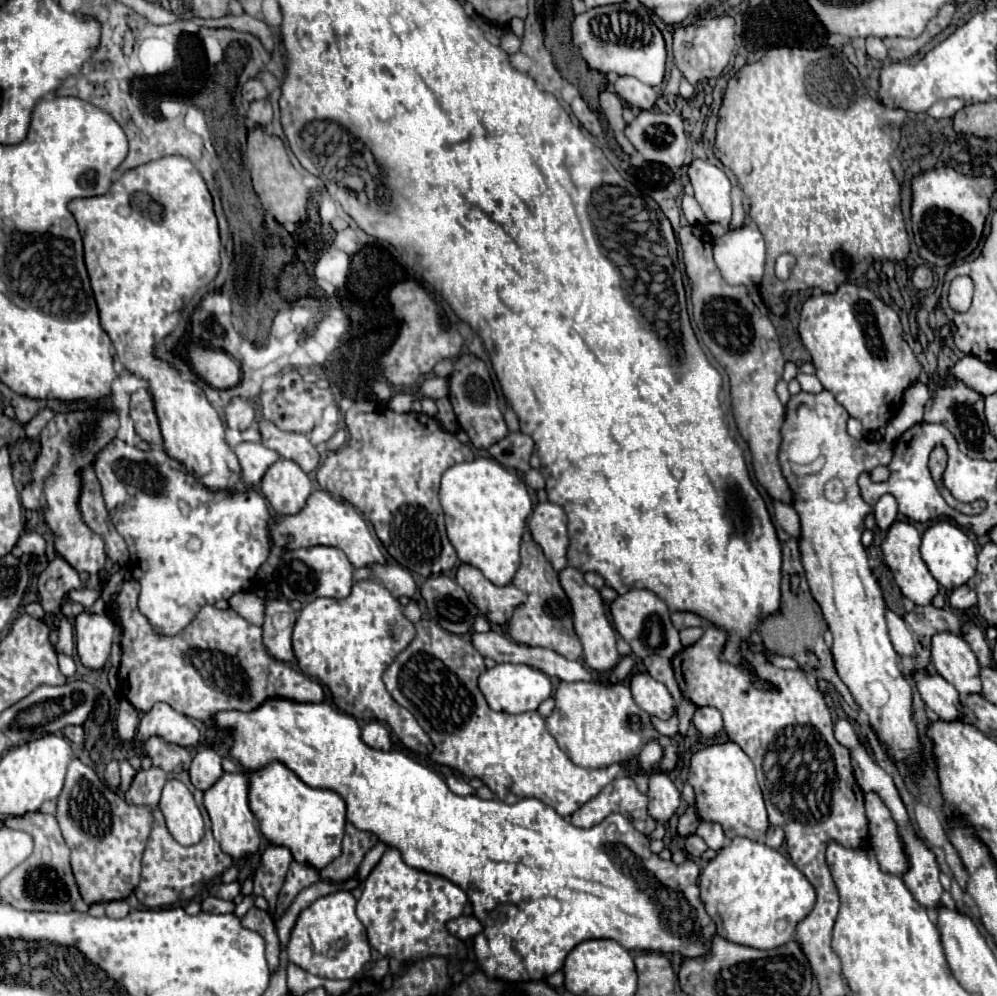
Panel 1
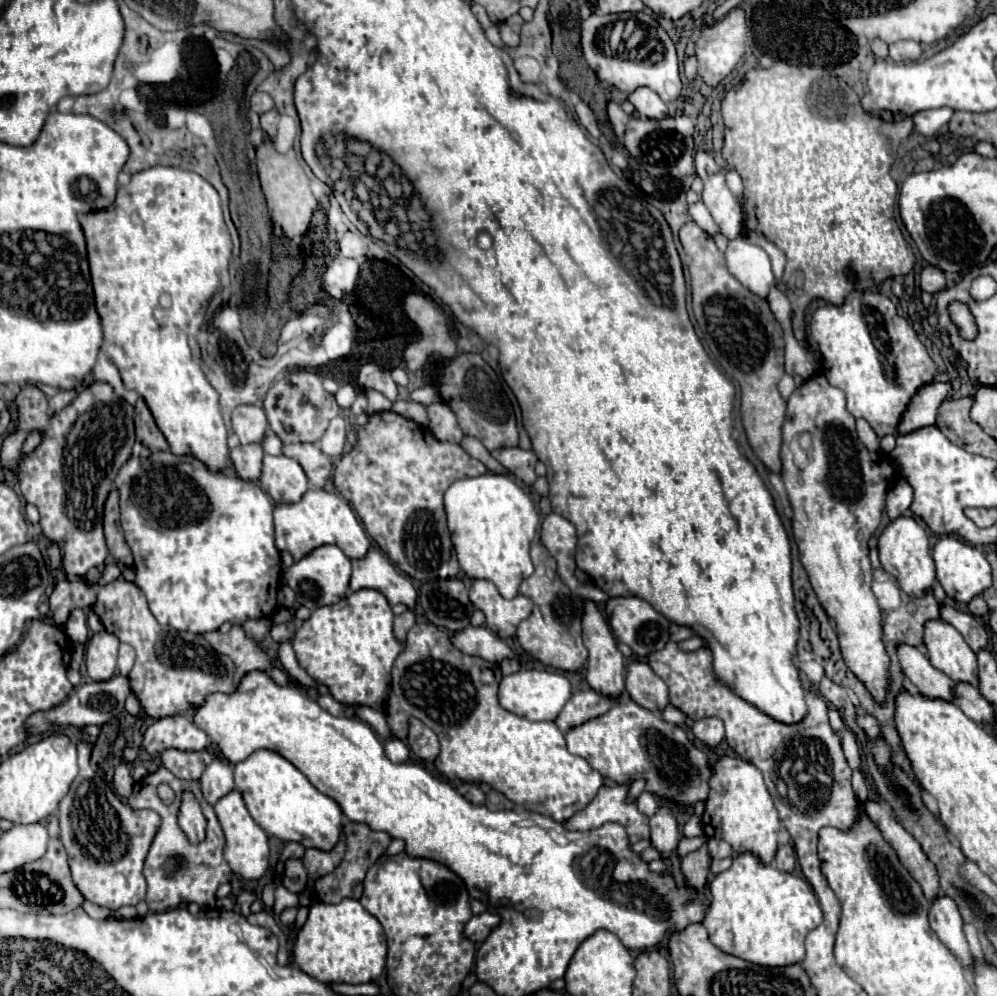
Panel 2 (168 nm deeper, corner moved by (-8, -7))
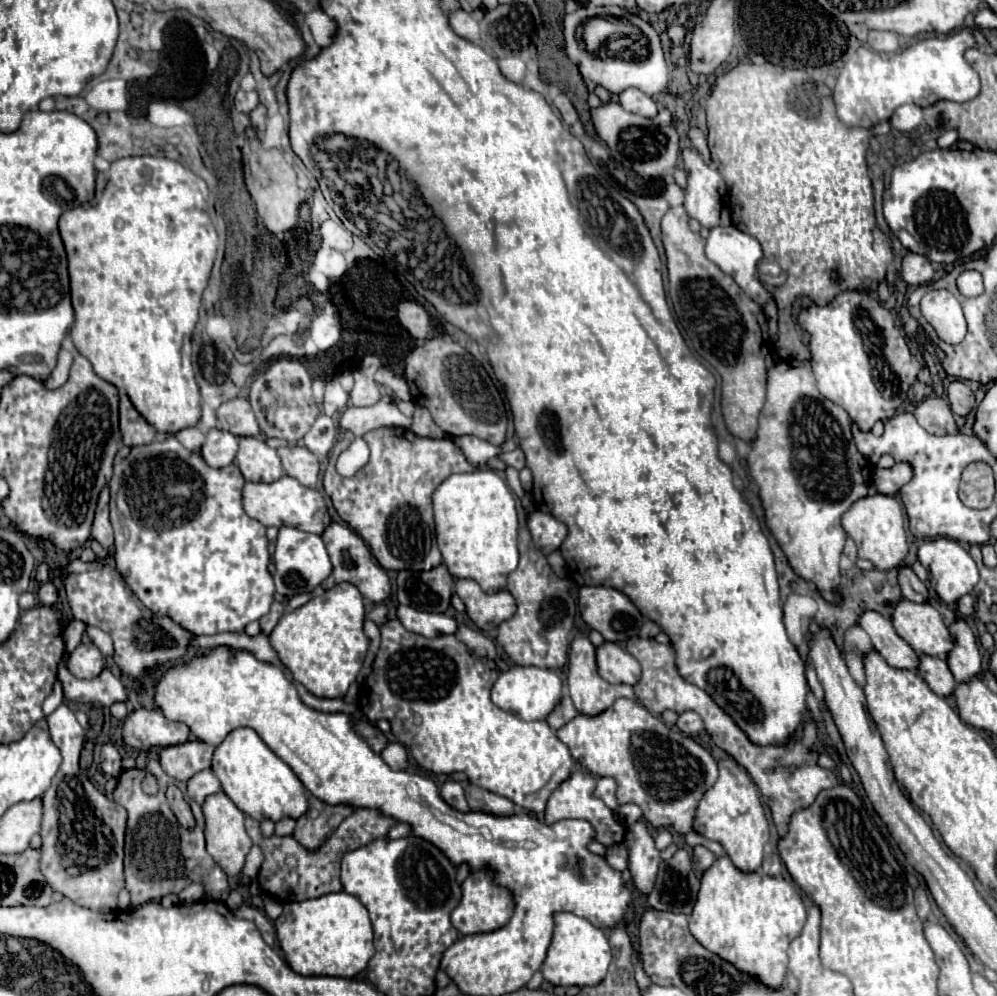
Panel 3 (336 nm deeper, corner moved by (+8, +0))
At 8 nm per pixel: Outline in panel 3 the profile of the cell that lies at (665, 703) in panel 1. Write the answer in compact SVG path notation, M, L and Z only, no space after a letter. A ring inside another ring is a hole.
M604 643L598 647L596 661L600 677L608 683L626 683L634 687L636 681L640 681L640 663L616 643Z

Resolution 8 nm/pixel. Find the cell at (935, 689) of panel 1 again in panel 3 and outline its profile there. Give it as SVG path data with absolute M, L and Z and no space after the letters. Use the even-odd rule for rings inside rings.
M866 611L860 617L860 627L870 635L874 649L894 669L918 669L920 655L894 631L892 621L880 613Z

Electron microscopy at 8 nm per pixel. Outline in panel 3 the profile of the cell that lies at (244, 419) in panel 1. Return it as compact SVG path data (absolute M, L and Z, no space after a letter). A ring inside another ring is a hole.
M236 397L236 399L220 405L218 421L220 421L222 429L226 429L238 437L242 437L242 435L258 437L260 435L254 411L244 397Z

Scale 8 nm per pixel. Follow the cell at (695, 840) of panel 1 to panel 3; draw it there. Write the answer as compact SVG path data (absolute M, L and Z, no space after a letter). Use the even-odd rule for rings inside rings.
M678 849L668 861L660 863L654 889L648 895L648 907L690 915L698 889L700 881L692 871L692 857L686 849Z

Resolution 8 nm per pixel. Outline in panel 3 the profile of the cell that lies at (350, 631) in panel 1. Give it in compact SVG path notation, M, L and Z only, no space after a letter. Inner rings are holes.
M340 583L322 595L312 597L306 605L282 615L274 631L270 633L270 645L276 649L280 661L292 671L316 697L344 697L348 687L356 681L366 653L368 637L364 635L364 599L356 585Z

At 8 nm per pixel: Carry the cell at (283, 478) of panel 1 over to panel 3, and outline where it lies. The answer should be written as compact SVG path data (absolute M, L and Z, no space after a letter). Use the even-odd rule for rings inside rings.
M256 437L240 439L236 465L246 481L272 483L284 475L284 467L276 449L270 449L262 439Z

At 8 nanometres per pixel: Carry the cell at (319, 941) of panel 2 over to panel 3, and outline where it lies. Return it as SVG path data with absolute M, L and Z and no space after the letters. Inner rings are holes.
M346 891L300 903L286 903L282 915L276 919L276 933L286 963L300 975L356 977L374 955L374 933L368 911Z

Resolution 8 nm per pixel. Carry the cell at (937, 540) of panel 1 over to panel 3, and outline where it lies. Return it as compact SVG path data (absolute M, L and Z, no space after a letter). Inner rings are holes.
M938 537L938 539L930 539L924 541L918 549L918 561L928 569L930 573L930 583L934 587L934 591L940 595L940 599L948 605L954 605L962 595L970 593L974 589L974 585L978 583L978 567L974 563L974 559L970 557L970 553L954 539L948 537Z

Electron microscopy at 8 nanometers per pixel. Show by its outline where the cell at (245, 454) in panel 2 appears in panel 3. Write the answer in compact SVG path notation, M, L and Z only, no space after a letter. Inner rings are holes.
M212 429L206 435L206 443L202 447L202 457L210 467L228 467L236 459L238 453L238 437L232 433L224 433L220 429Z

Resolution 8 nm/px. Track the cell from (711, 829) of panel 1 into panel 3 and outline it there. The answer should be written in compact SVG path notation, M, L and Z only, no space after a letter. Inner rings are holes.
M696 845L694 847L694 865L698 871L706 871L712 863L714 863L714 853L708 851L704 845Z

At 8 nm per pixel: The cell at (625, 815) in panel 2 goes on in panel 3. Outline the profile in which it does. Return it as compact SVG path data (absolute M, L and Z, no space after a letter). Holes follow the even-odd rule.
M574 771L572 777L568 781L564 781L554 793L552 797L548 799L548 805L546 805L546 823L552 825L560 819L586 819L594 825L596 829L596 841L600 841L602 845L610 847L610 845L616 845L616 843L622 843L624 835L626 835L626 827L624 823L616 817L616 813L612 809L608 809L604 805L602 799L594 797L594 789L596 789L596 777L590 775L590 773L582 773L582 771Z

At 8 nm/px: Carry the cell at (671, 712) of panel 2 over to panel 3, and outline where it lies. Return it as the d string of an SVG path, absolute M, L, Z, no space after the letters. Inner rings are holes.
M578 631L572 645L570 645L570 663L568 663L568 689L570 689L570 697L574 701L574 707L580 711L580 713L586 713L586 715L596 715L604 709L608 709L614 699L618 697L628 697L632 701L636 701L636 695L634 695L634 689L632 687L616 687L616 685L610 685L608 681L604 681L600 675L598 675L598 665L596 665L596 647L590 643L590 639Z

